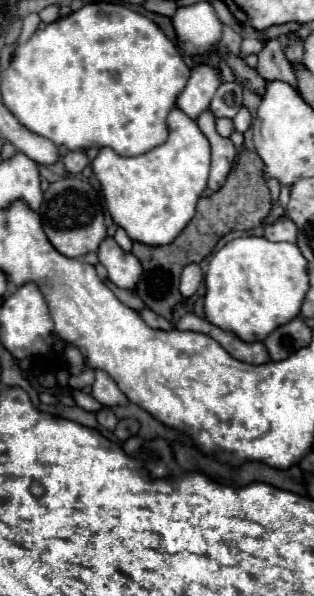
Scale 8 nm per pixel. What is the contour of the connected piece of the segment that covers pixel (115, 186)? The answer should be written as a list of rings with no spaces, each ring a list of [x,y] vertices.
[[[173,108],[167,116],[169,138],[165,144],[133,158],[115,154],[111,148],[101,148],[91,162],[93,174],[99,180],[99,192],[107,202],[113,222],[127,232],[135,242],[147,246],[171,244],[195,214],[195,204],[207,188],[211,150],[197,122]]]

